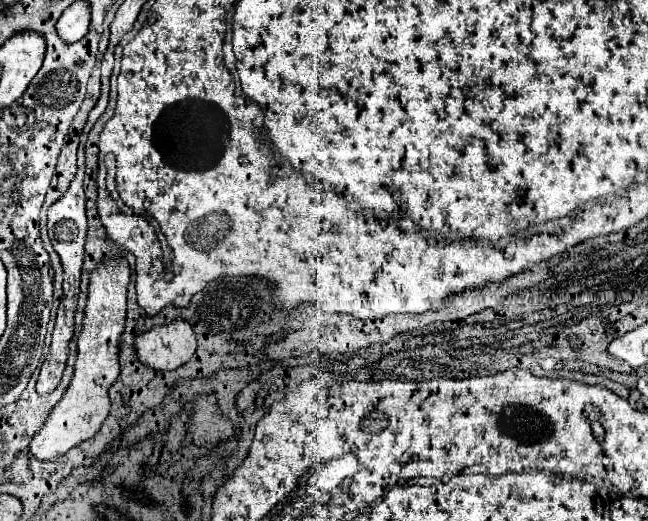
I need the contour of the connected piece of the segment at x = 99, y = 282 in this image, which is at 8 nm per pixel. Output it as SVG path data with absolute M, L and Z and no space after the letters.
M125 258L103 260L89 280L89 296L83 316L81 334L77 338L77 360L71 382L63 398L53 406L41 430L31 438L29 456L39 462L51 462L69 448L89 440L103 424L109 414L111 400L109 388L119 376L119 336L125 328L127 312L127 284L129 284L129 262Z

